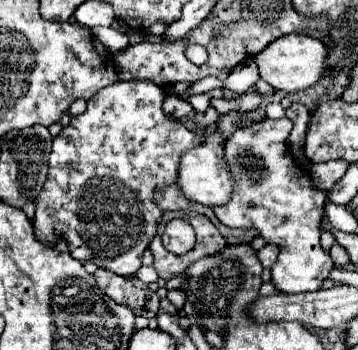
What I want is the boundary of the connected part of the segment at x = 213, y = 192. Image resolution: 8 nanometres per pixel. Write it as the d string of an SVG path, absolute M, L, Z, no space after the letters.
M211 133L209 135L209 141L205 145L199 145L195 149L189 149L183 157L181 157L181 163L179 163L179 179L177 179L177 185L181 189L181 193L193 201L193 203L201 203L201 205L207 205L207 207L213 207L213 205L219 205L219 203L225 203L229 199L229 193L233 189L233 181L229 177L229 171L227 171L227 165L223 161L223 143L225 139L219 135L219 133Z

